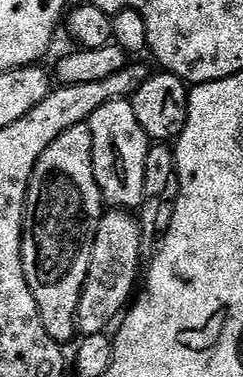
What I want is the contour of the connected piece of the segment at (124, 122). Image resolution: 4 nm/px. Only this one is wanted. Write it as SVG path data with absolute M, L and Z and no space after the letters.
M131 101L102 104L102 108L98 108L98 112L88 118L86 125L92 133L94 176L105 203L109 207L129 212L143 206L146 156L150 139L142 124L138 124L138 116L134 116Z

